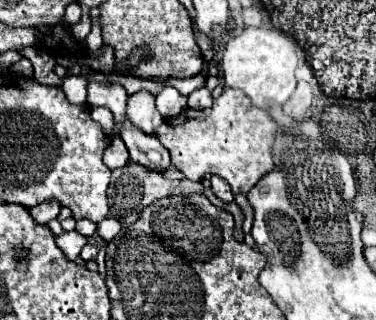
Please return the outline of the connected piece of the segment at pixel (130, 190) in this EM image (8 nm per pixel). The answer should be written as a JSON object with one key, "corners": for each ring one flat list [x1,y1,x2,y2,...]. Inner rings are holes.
{"corners":[[128,163,126,167,122,167,122,169,114,169,114,171,112,171,112,181,110,181,110,183,112,183,112,187,110,187,110,191,108,191,110,215,116,217,116,219,122,219,122,225,132,225,132,223,140,217,142,209,148,207,150,203,154,203,156,199,170,197,170,195,205,193,212,204,232,213,235,221,234,238,240,242,244,241,244,233,242,232,244,216,240,207,234,201,228,204,224,203,214,195,210,187,204,187,201,182,192,182,188,181,188,179,184,179,184,181,178,181,178,179,166,179,166,177,162,177,160,173,150,171,150,169,142,167,142,165]]}

